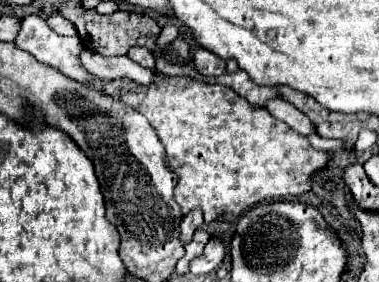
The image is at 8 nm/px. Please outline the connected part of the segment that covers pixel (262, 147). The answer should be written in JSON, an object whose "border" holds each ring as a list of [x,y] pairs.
{"border":[[[156,76],[154,84],[150,86],[138,86],[130,80],[112,80],[104,86],[104,94],[132,106],[150,120],[166,150],[166,164],[178,178],[174,200],[180,206],[182,216],[194,208],[200,208],[206,224],[214,220],[232,222],[258,202],[308,192],[312,186],[312,174],[324,168],[328,162],[328,154],[314,150],[306,136],[296,134],[284,122],[272,118],[266,108],[248,104],[228,86]]]}

